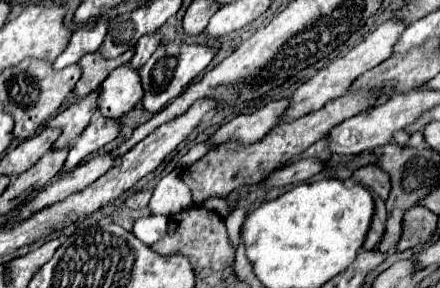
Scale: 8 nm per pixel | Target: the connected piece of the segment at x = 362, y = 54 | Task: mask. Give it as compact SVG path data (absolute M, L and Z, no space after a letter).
M399 18L387 20L387 22L381 24L375 32L371 32L359 46L355 46L349 54L345 54L343 58L333 60L329 66L325 66L323 70L319 70L311 80L303 82L303 84L295 90L295 94L291 96L291 106L287 108L287 112L285 112L285 116L283 116L281 122L295 120L295 118L299 118L299 116L303 116L303 114L315 112L315 110L323 108L327 102L331 102L331 100L343 96L343 94L335 94L335 92L341 92L343 88L349 90L349 86L351 86L363 72L367 72L367 70L379 66L381 62L385 62L385 60L393 54L393 46L395 46L395 42L401 38L403 30L405 30L405 24L403 24Z

